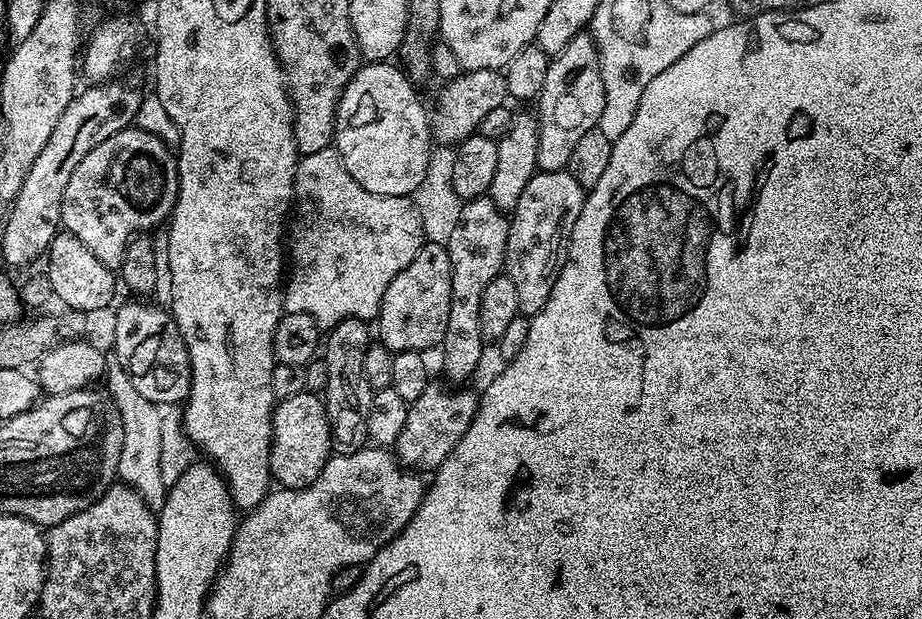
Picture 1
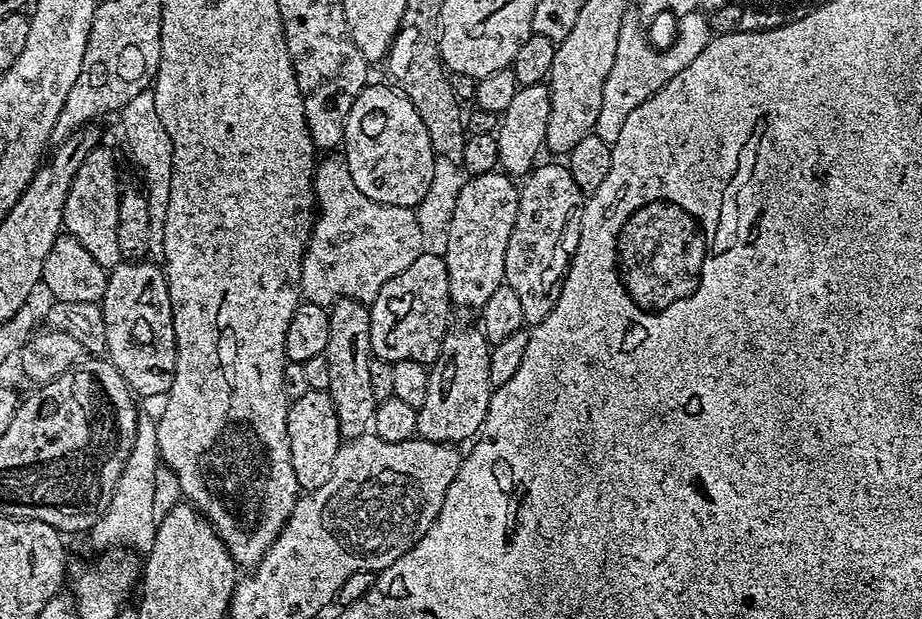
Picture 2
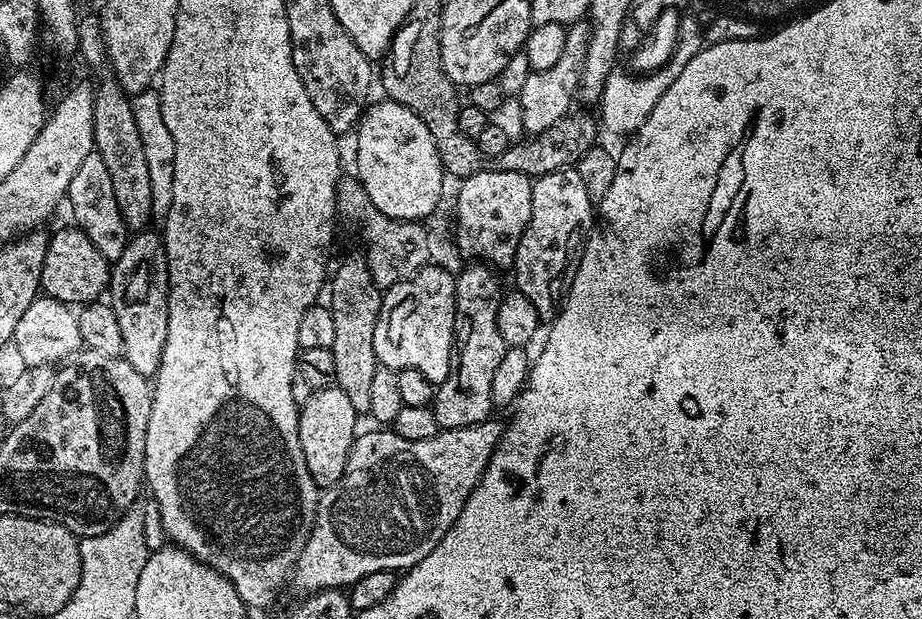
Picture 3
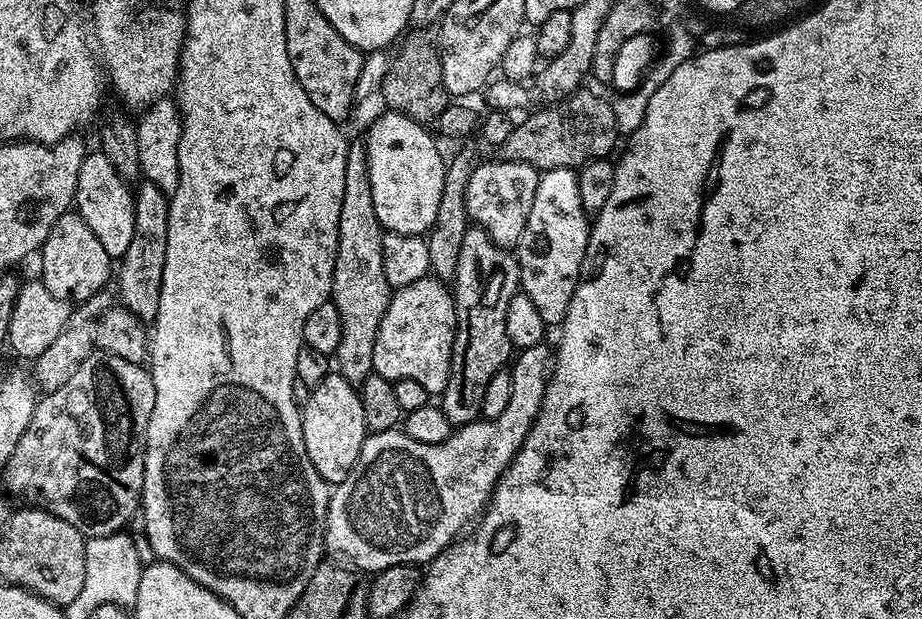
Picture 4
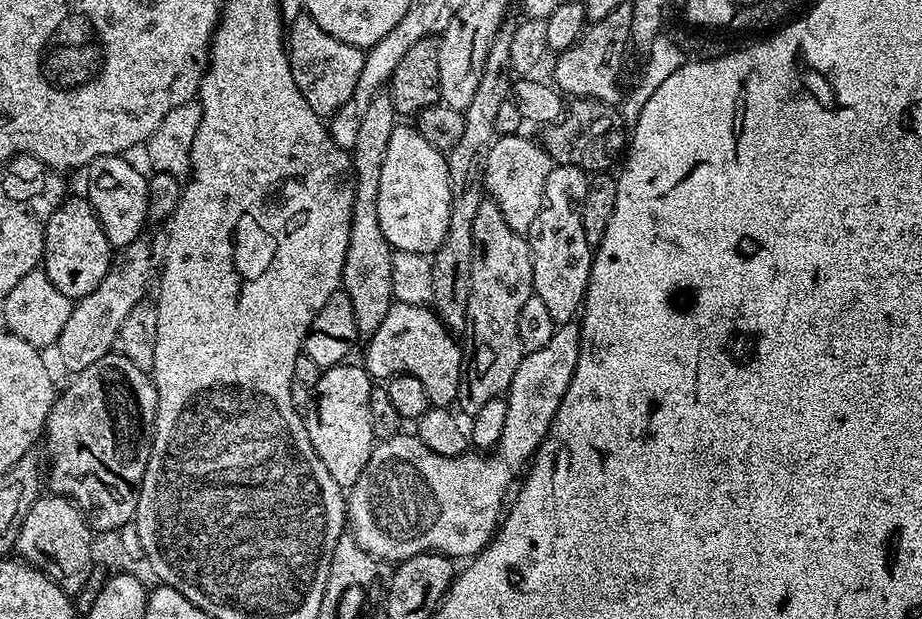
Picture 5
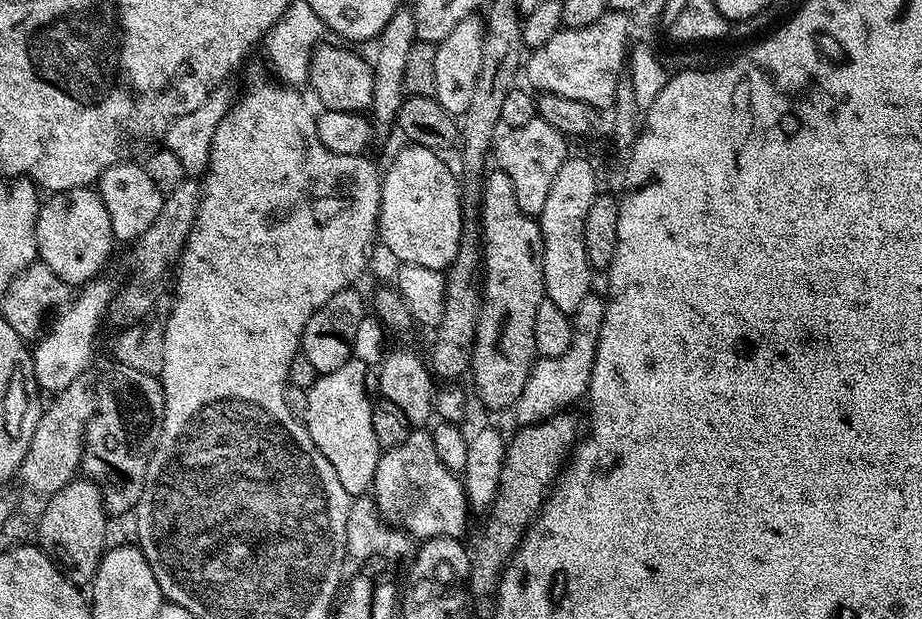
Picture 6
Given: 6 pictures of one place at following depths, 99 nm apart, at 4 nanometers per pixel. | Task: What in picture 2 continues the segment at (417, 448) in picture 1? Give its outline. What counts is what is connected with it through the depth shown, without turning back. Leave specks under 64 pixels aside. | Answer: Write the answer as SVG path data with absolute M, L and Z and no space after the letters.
M479 327L449 330L438 358L428 369L430 387L426 389L426 402L416 410L419 439L460 446L463 440L471 441L479 433L494 391L490 382L491 353L489 342Z

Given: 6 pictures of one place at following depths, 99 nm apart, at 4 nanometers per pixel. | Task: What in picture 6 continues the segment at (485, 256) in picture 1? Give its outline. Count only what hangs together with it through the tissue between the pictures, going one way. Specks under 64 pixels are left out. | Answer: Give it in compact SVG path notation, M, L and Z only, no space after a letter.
M534 119L526 122L526 126L509 128L501 131L494 141L494 164L499 171L510 178L510 186L514 186L514 198L518 200L518 210L522 214L539 218L542 206L546 206L546 198L550 195L550 186L554 183L554 174L569 159L569 141L550 122Z

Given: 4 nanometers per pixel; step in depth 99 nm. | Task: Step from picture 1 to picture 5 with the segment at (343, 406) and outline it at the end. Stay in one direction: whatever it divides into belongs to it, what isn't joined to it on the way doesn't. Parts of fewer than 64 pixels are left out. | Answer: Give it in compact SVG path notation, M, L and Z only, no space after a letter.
M377 94L362 118L358 139L350 150L356 189L342 290L348 295L350 302L354 302L354 322L358 322L358 330L364 338L378 330L382 318L386 318L390 306L394 303L394 249L386 242L386 234L382 234L382 226L378 223L378 182L382 179L382 162L386 162L386 145L390 142L390 134L394 134L397 123L398 113L391 95Z

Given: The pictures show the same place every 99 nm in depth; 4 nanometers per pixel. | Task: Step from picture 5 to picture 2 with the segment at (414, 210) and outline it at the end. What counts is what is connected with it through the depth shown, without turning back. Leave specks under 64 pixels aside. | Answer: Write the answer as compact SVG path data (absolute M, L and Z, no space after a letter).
M369 83L350 106L342 145L342 159L350 166L354 186L386 206L415 209L426 196L433 181L436 152L426 134L418 110L395 87Z

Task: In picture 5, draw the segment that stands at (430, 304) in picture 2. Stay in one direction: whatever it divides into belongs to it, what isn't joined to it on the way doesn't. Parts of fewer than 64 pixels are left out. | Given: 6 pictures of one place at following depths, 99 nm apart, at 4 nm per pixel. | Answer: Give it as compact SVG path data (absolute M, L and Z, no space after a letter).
M394 302L382 318L378 330L367 337L368 349L362 366L373 381L384 382L393 376L413 376L422 382L433 408L452 408L458 398L458 382L464 364L462 344L436 315L431 307Z

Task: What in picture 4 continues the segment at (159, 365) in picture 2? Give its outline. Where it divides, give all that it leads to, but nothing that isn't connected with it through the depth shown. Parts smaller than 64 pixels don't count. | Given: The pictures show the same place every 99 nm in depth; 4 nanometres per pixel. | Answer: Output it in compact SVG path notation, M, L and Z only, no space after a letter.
M141 182L134 188L134 239L126 249L126 254L119 257L118 276L120 272L119 303L128 308L139 320L150 322L158 314L158 294L162 294L162 270L166 266L166 230L168 229L169 193L158 190L149 182Z

